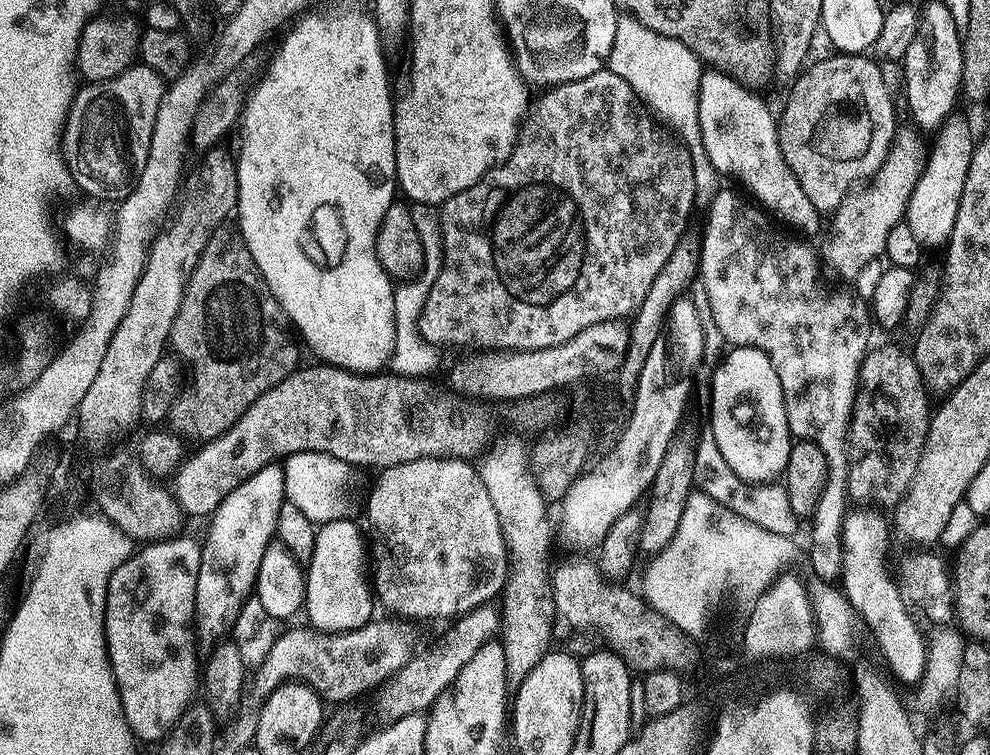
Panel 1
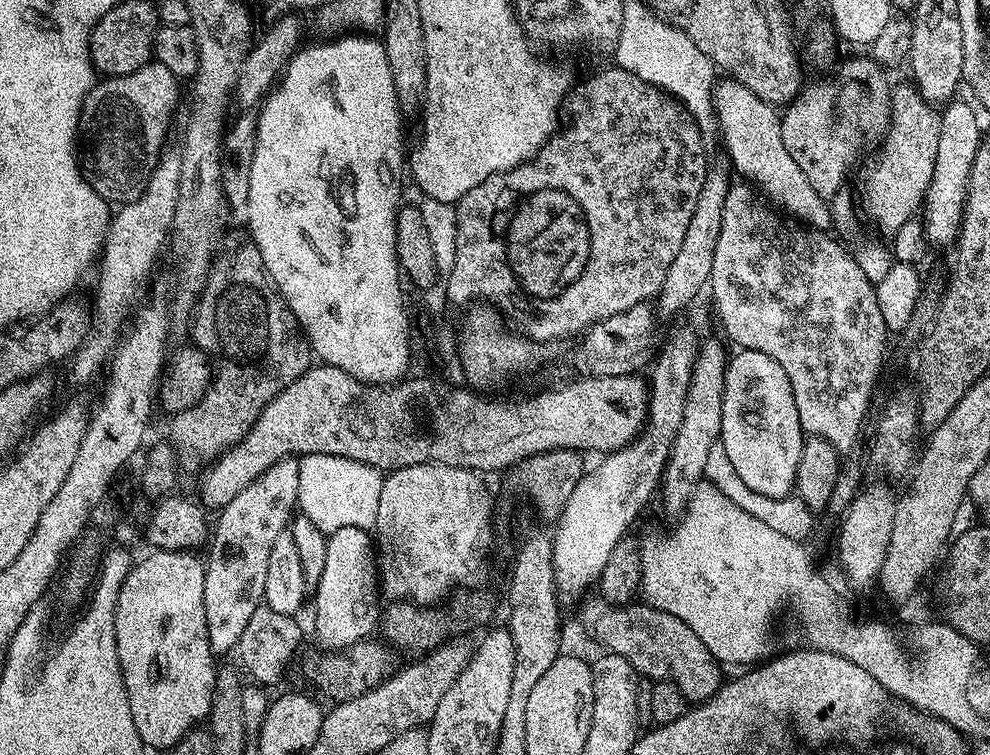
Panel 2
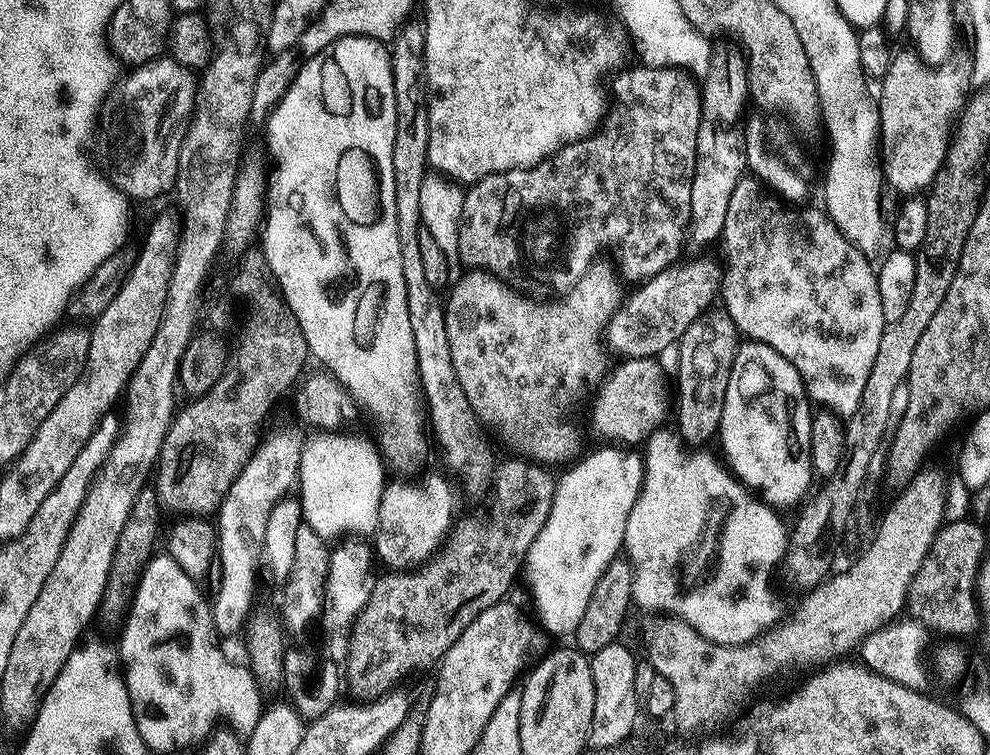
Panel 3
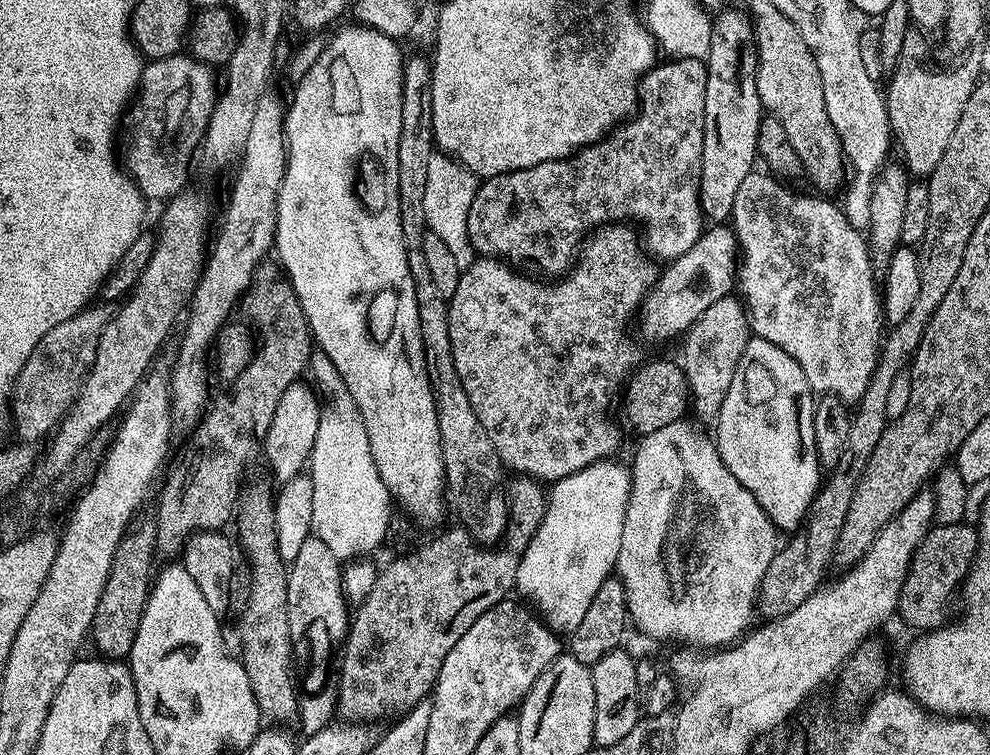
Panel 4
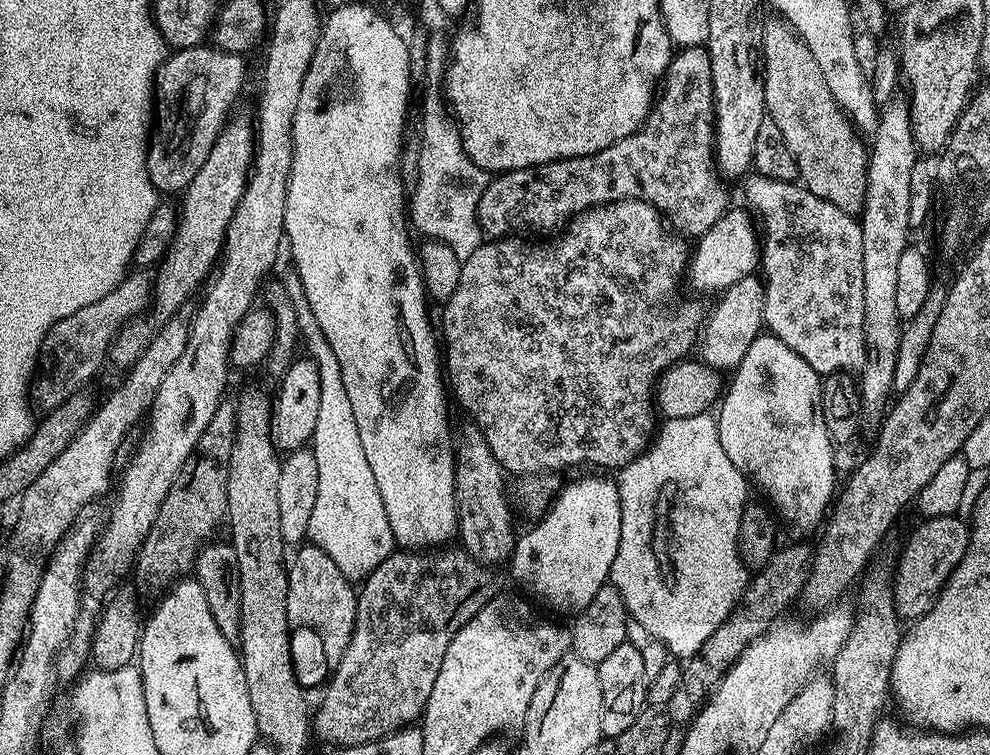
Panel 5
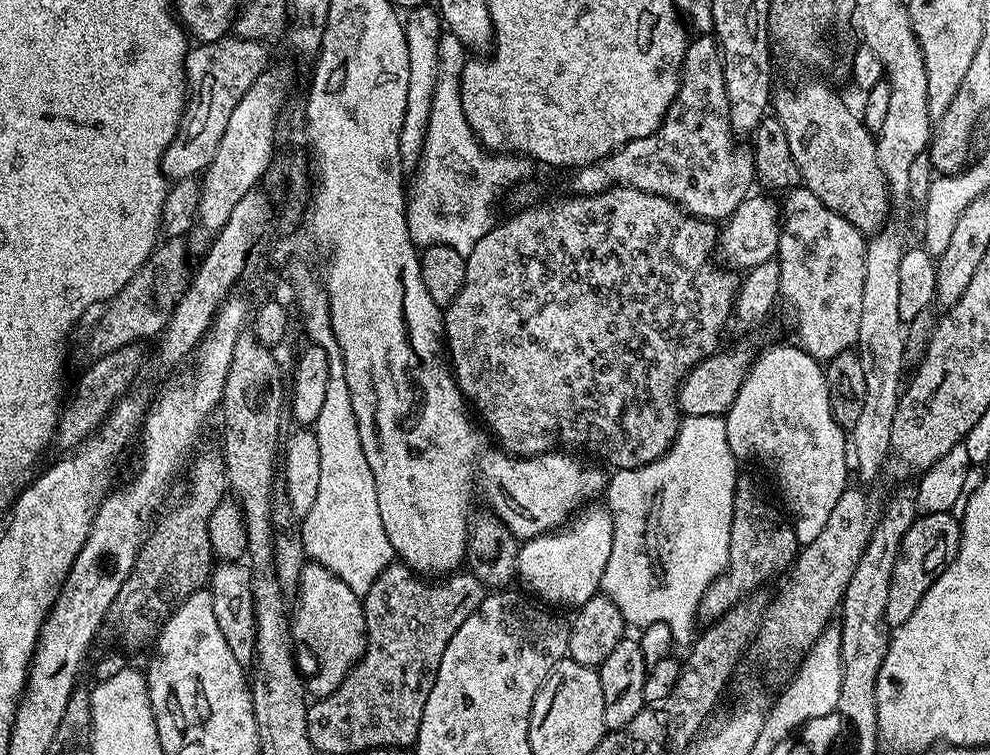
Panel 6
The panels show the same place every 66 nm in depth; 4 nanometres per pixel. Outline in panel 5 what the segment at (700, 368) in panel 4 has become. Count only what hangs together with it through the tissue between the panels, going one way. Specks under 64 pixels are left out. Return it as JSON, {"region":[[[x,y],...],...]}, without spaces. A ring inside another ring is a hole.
{"region":[[[757,275],[747,276],[717,297],[713,310],[707,313],[698,341],[699,359],[719,372],[733,371],[745,357],[746,350],[761,335],[764,317],[764,285]]]}

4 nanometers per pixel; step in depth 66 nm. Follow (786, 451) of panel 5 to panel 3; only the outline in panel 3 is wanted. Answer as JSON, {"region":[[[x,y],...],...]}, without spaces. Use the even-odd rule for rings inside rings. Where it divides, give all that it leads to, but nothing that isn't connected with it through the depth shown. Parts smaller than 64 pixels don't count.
{"region":[[[744,342],[739,345],[733,360],[733,368],[730,370],[729,385],[726,386],[718,443],[720,442],[725,454],[728,455],[726,464],[731,475],[745,488],[758,494],[759,499],[765,504],[794,504],[800,499],[803,501],[809,495],[813,487],[812,480],[814,481],[810,462],[813,415],[800,375],[794,370],[794,366],[790,366],[790,362],[786,362],[786,358],[782,358],[782,354],[778,354],[778,350],[755,342]]]}

